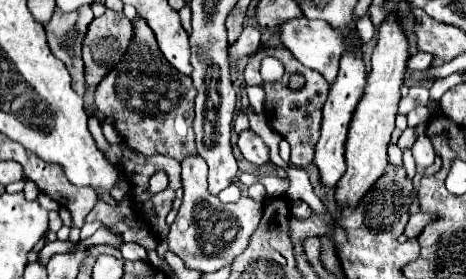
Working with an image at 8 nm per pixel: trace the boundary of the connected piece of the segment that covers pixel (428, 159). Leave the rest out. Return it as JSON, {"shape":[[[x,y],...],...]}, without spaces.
{"shape":[[[418,136],[416,144],[412,146],[412,156],[414,156],[416,166],[418,166],[418,172],[422,172],[424,168],[428,168],[428,166],[434,164],[436,152],[434,152],[428,136]]]}

